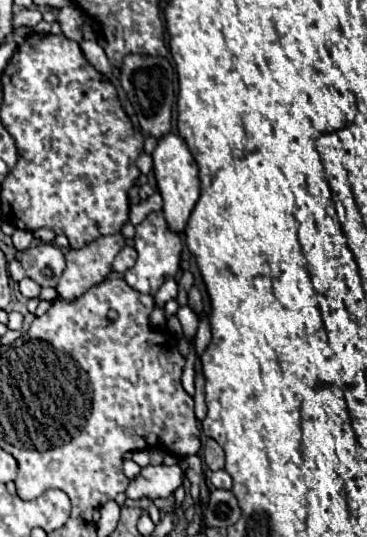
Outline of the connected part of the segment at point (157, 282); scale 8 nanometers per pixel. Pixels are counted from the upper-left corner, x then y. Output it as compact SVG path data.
M149 213L137 227L135 227L135 251L137 251L137 263L123 275L123 279L129 283L131 289L147 295L155 295L157 289L177 275L179 261L181 261L181 239L177 233L169 231L163 213Z

